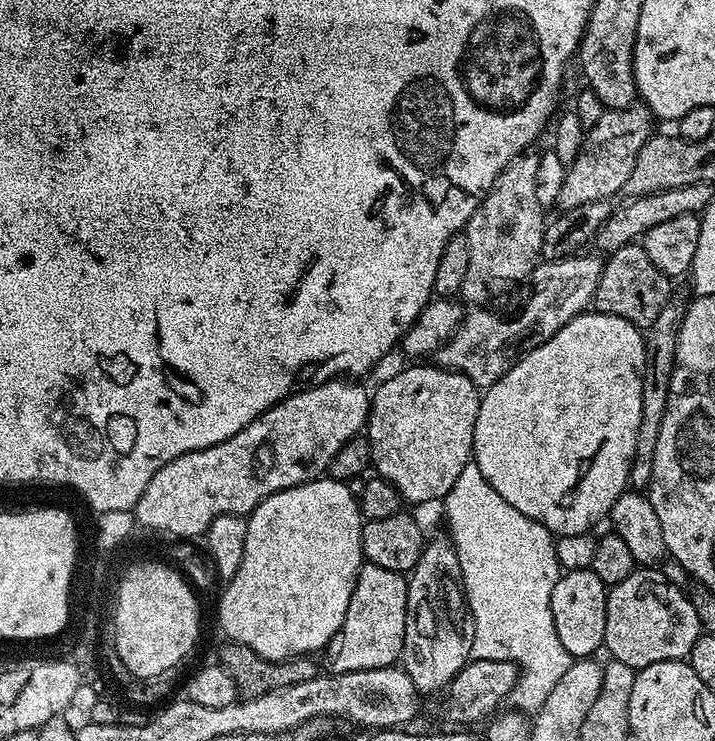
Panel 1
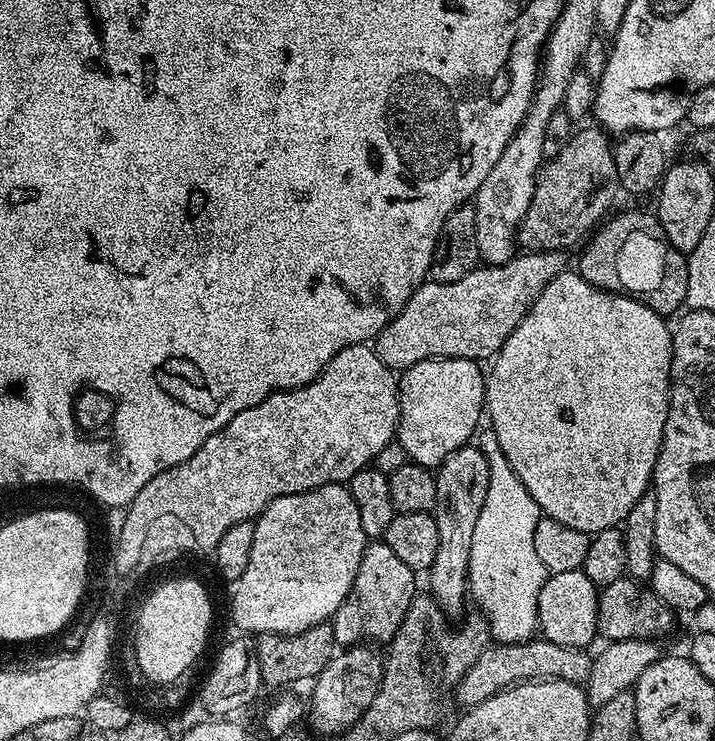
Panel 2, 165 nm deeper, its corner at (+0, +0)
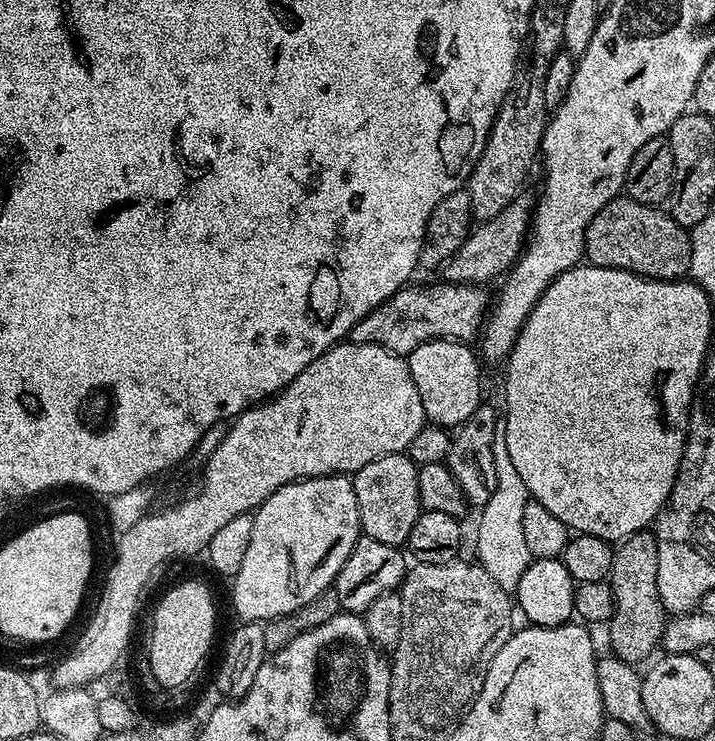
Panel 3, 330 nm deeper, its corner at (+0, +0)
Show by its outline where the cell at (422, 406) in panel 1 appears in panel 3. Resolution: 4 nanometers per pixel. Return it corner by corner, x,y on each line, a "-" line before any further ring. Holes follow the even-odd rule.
427,340
406,357
414,386
418,386
418,398
422,398
425,421
429,425
445,430
455,429
473,416
480,407
481,361
477,353
472,353
468,348
471,347
459,340

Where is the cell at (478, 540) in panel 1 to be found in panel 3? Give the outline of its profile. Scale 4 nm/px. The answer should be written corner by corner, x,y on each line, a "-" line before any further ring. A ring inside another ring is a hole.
503,418
497,419
494,426
492,453
496,485
494,494
490,494
490,498
478,512
480,525
476,528
475,559
484,567
486,574
490,574
494,582
498,582
498,586
514,590
534,557
530,554
530,546
526,546
526,538
522,534
522,510
527,506
530,497
526,482
522,482
518,470
514,470
514,462
510,462
510,450
506,450
506,422

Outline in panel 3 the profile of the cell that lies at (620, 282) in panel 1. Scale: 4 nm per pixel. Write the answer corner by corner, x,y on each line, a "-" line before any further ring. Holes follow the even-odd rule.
627,194
617,196
594,214
584,239
587,263
597,268
626,270
650,280
685,279
690,272
691,253
689,229
674,222
663,207
631,200

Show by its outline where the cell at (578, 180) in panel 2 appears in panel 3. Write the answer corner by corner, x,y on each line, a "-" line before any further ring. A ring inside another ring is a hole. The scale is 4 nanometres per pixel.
517,198
494,218
477,223
469,231
462,246
448,261
442,265
442,273
449,285
479,284
487,285
487,280
503,277
508,269
516,263
526,244
526,237
530,232
530,204
523,198

